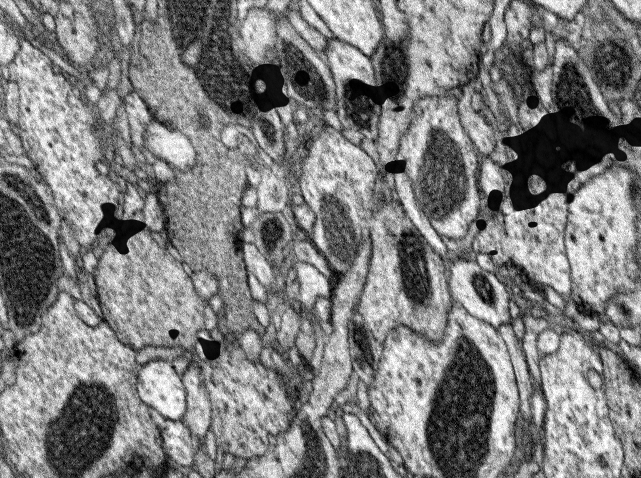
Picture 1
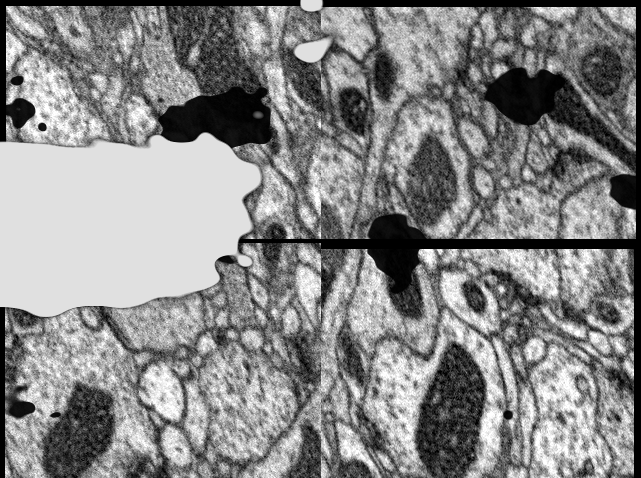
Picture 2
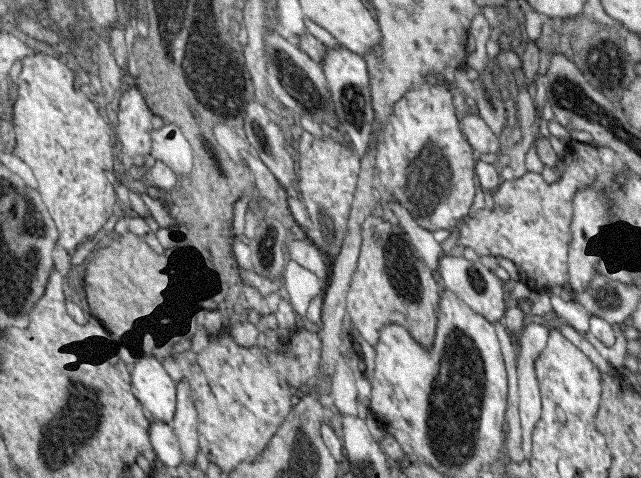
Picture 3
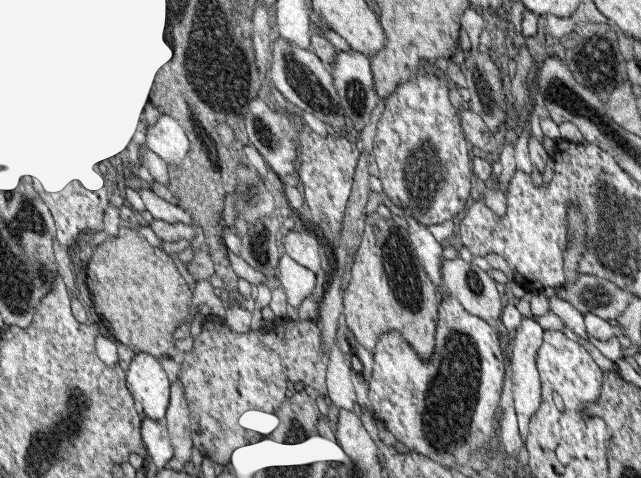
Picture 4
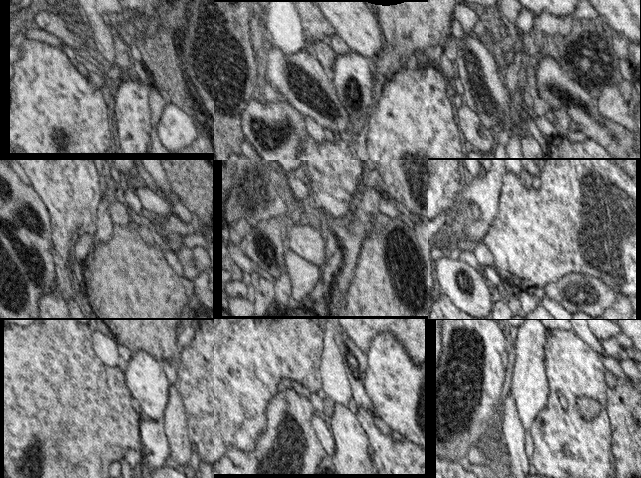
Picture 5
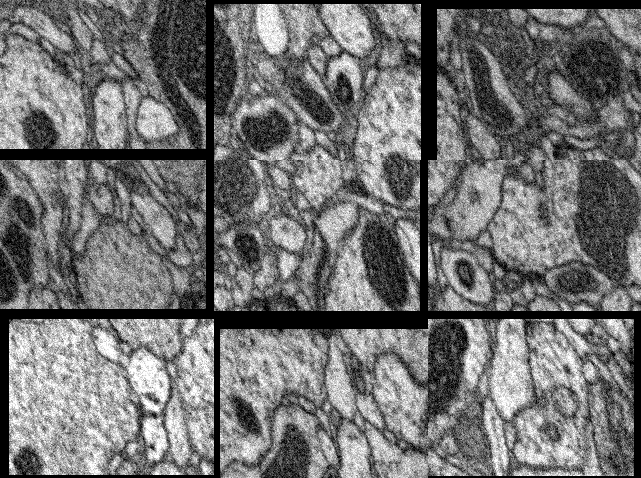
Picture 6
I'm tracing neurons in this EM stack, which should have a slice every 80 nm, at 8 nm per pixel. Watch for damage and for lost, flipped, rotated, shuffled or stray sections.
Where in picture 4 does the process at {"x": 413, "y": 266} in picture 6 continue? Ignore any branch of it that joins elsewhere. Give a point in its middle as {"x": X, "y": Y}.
{"x": 430, "y": 251}

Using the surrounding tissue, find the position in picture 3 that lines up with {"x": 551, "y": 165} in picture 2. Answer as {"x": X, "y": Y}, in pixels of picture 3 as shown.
{"x": 563, "y": 156}

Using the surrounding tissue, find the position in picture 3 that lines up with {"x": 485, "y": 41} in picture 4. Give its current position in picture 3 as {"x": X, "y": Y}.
{"x": 487, "y": 42}

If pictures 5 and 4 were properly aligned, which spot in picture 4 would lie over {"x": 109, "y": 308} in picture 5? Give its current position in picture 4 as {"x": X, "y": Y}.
{"x": 110, "y": 309}

